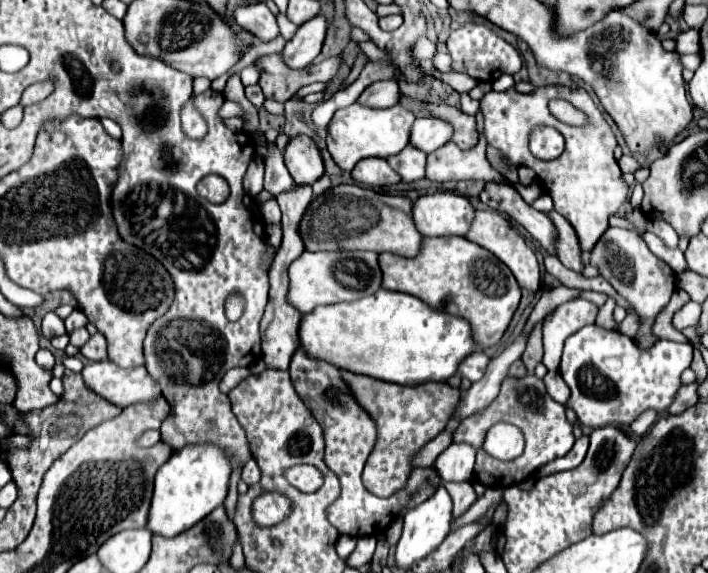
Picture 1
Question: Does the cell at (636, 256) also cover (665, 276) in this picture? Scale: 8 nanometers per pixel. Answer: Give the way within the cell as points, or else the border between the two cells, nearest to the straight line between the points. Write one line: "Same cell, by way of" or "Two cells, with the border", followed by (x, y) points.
Same cell, by way of (649, 278)

